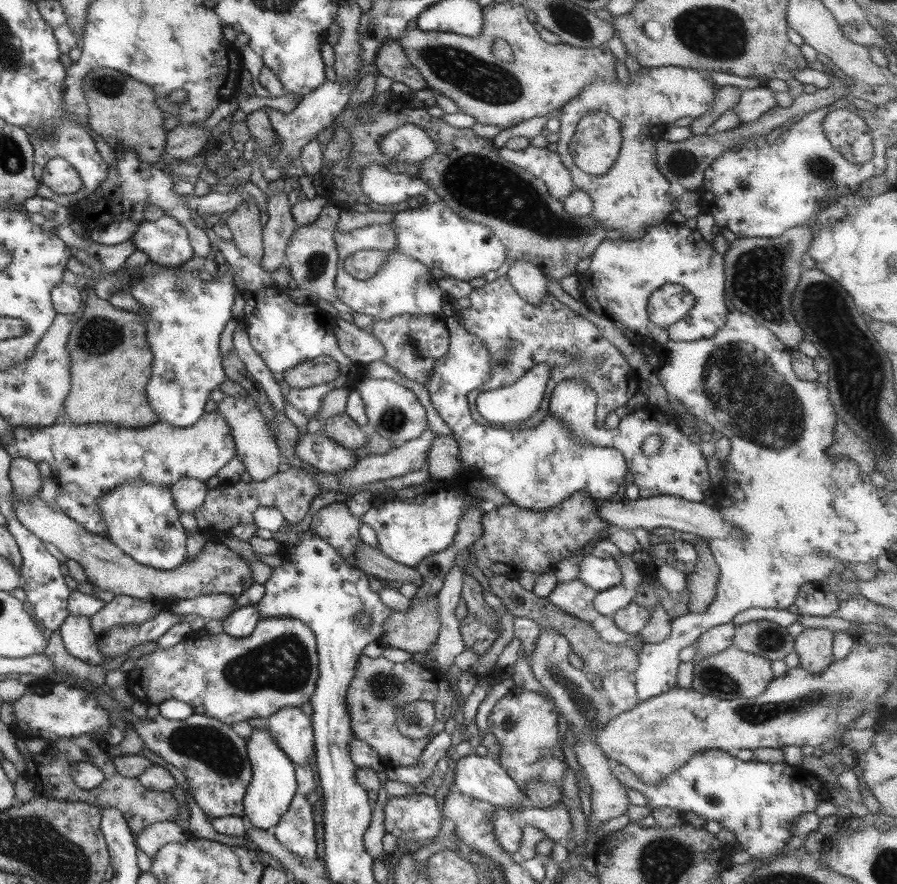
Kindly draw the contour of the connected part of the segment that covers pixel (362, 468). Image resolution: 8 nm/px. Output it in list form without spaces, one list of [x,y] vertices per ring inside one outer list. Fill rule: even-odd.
[[[426,428],[417,438],[404,441],[402,445],[389,449],[385,454],[372,454],[359,459],[353,468],[334,473],[339,487],[346,490],[419,470],[436,436],[437,433]]]

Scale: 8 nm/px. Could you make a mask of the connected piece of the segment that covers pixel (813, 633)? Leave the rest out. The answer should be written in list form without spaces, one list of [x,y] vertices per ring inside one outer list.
[[[823,628],[803,629],[794,638],[793,651],[799,658],[799,668],[808,673],[823,672],[833,661],[832,632]]]

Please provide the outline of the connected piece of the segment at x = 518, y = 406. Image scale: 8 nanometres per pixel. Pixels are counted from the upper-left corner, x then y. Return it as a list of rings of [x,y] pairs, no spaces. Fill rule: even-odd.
[[[539,363],[509,386],[480,392],[476,396],[476,410],[485,420],[496,426],[515,426],[515,422],[529,418],[539,408],[539,404],[543,400],[543,390],[545,390],[545,384],[547,384],[549,377],[550,368],[545,363]]]

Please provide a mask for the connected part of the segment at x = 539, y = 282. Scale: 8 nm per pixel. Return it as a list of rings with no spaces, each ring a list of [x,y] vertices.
[[[523,260],[510,261],[506,275],[519,298],[531,306],[539,305],[549,295],[546,276],[534,264]]]

